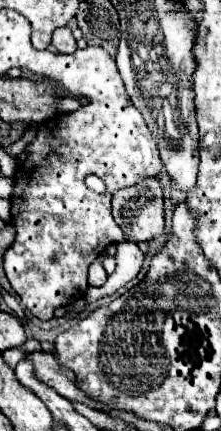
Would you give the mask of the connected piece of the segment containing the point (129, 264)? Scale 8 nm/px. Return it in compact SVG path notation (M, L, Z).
M121 241L115 245L117 247L117 253L115 253L115 259L117 259L117 269L115 273L109 275L107 283L99 289L95 287L89 287L87 293L85 293L85 299L89 303L101 299L101 297L107 297L111 293L115 293L117 289L121 289L125 283L129 283L131 279L137 277L137 273L141 271L143 267L143 251L139 249L137 243L133 241Z

